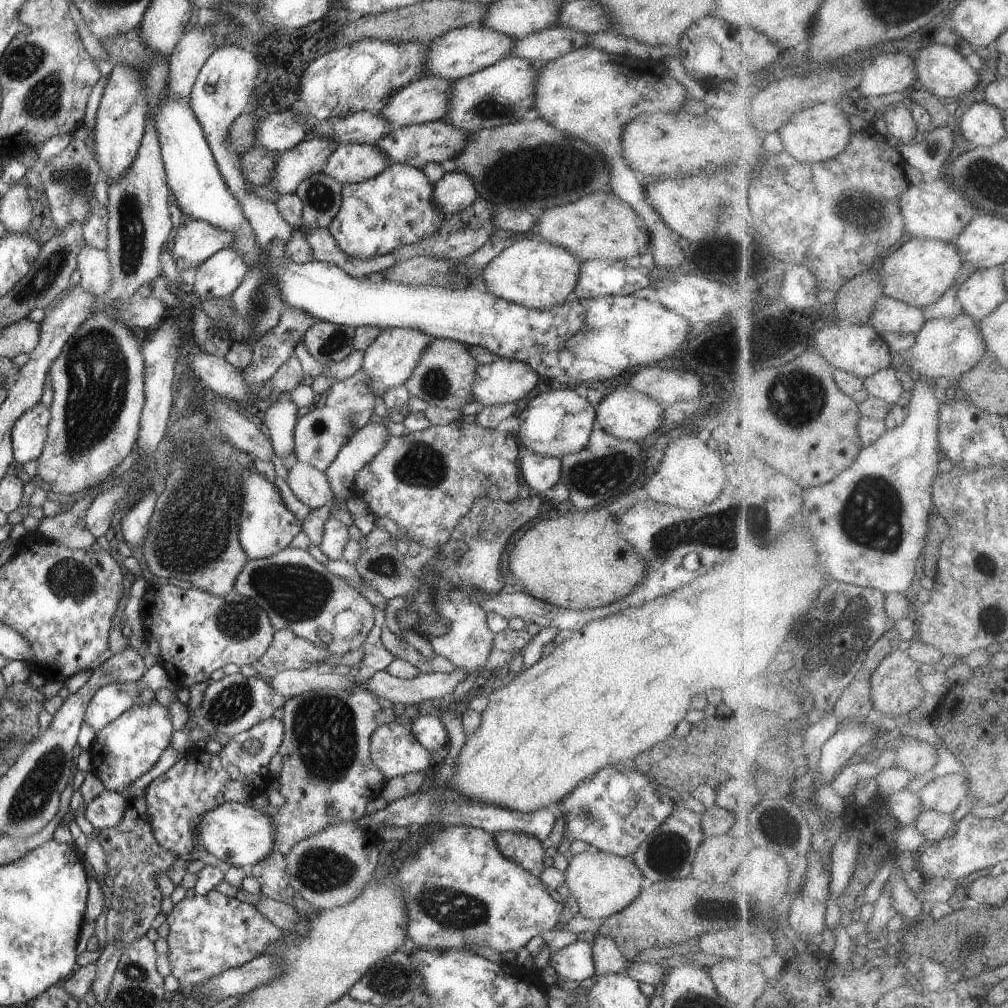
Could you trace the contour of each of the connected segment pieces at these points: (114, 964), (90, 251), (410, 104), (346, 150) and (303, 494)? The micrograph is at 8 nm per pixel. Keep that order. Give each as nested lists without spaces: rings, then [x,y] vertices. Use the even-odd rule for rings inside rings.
[[[140,791],[134,796],[127,798],[128,808],[120,820],[118,826],[113,828],[103,829],[96,833],[97,847],[105,855],[106,868],[108,870],[108,876],[112,877],[113,887],[109,890],[108,905],[109,910],[106,912],[106,937],[107,942],[100,958],[96,960],[96,976],[94,982],[92,982],[91,988],[96,996],[98,1004],[101,1006],[108,996],[108,988],[110,982],[116,973],[120,956],[124,954],[124,950],[128,948],[128,944],[140,940],[144,937],[152,926],[152,921],[161,912],[161,903],[163,900],[162,892],[154,880],[154,876],[158,874],[166,874],[169,868],[178,860],[178,856],[174,852],[168,852],[164,850],[164,846],[160,846],[154,838],[154,832],[152,832],[152,826],[150,826],[150,816],[148,816],[148,804],[146,804],[146,792]]]
[[[85,245],[77,258],[80,286],[97,298],[102,296],[112,282],[110,268],[111,264],[106,251]]]
[[[430,77],[412,80],[388,98],[380,116],[391,129],[438,121],[446,116],[452,82]]]
[[[339,144],[322,172],[342,184],[360,183],[378,176],[391,165],[374,145]]]
[[[298,461],[293,468],[288,469],[286,482],[296,498],[311,509],[322,508],[334,499],[325,472],[310,464]]]

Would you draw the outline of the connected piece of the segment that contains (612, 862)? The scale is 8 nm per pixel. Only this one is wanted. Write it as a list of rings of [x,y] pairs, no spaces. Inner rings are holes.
[[[596,850],[570,857],[564,884],[570,891],[570,897],[578,902],[578,914],[582,918],[594,920],[596,924],[600,925],[606,918],[627,908],[647,884],[642,872],[634,862],[624,860],[616,854]]]

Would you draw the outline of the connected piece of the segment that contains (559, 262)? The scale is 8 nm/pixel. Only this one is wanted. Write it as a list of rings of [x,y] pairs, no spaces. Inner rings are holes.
[[[523,236],[510,248],[502,250],[483,270],[487,291],[496,298],[525,308],[549,310],[573,297],[578,283],[580,262],[568,250],[536,236]]]

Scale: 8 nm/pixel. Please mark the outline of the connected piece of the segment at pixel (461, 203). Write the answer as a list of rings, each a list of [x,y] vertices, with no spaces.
[[[448,172],[433,186],[432,204],[445,217],[464,211],[479,198],[472,178],[464,172]]]

